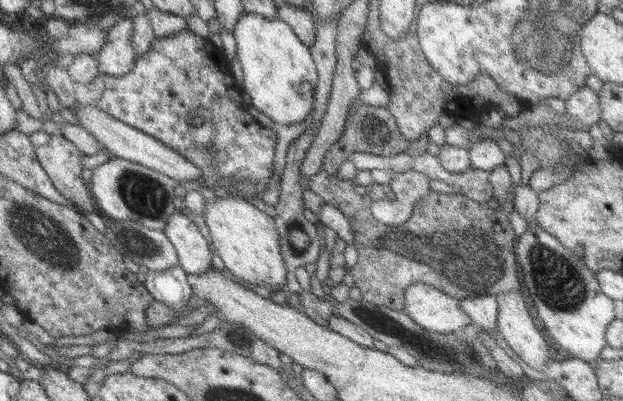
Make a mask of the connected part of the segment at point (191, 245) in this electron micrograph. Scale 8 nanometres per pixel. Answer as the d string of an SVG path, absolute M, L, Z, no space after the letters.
M179 211L169 215L161 229L174 247L178 266L186 274L198 275L211 268L212 251L198 227Z

